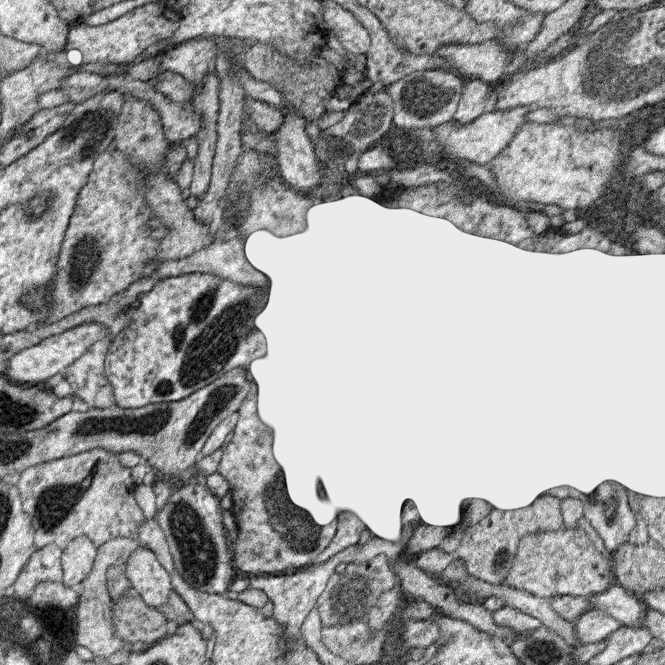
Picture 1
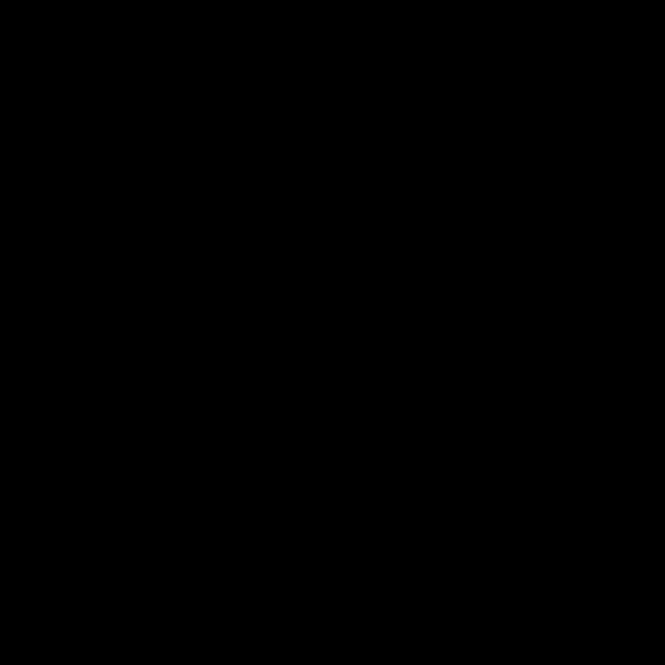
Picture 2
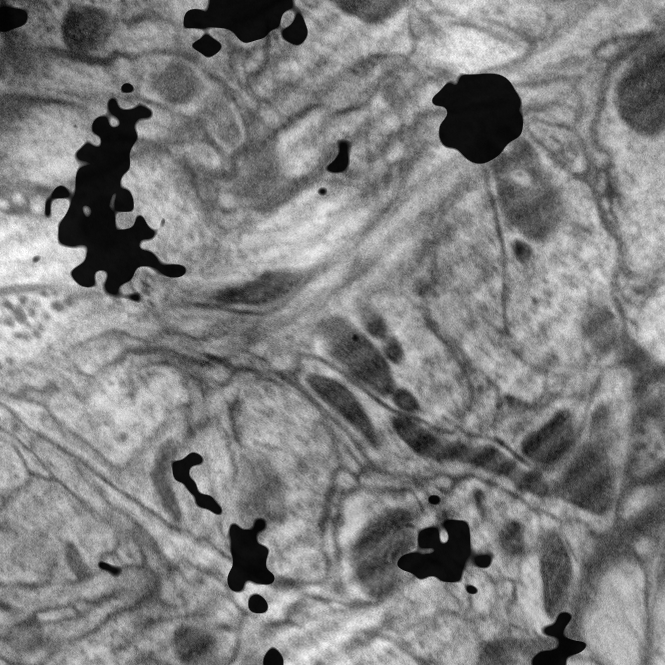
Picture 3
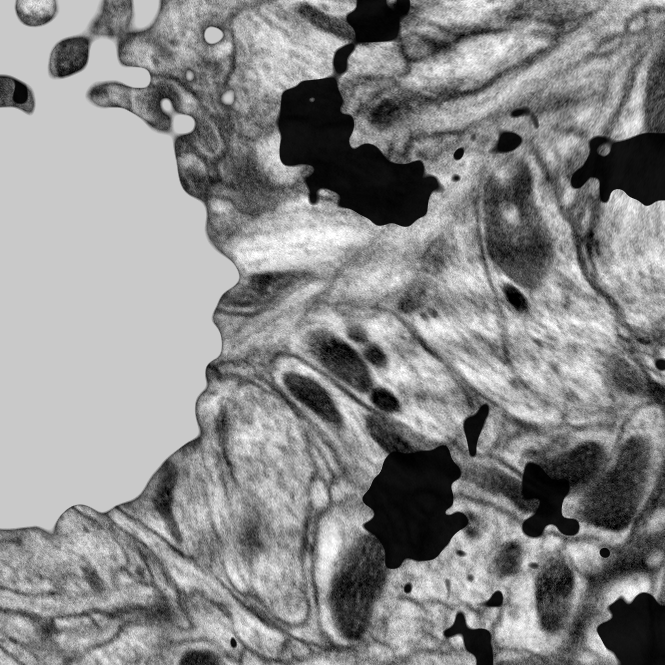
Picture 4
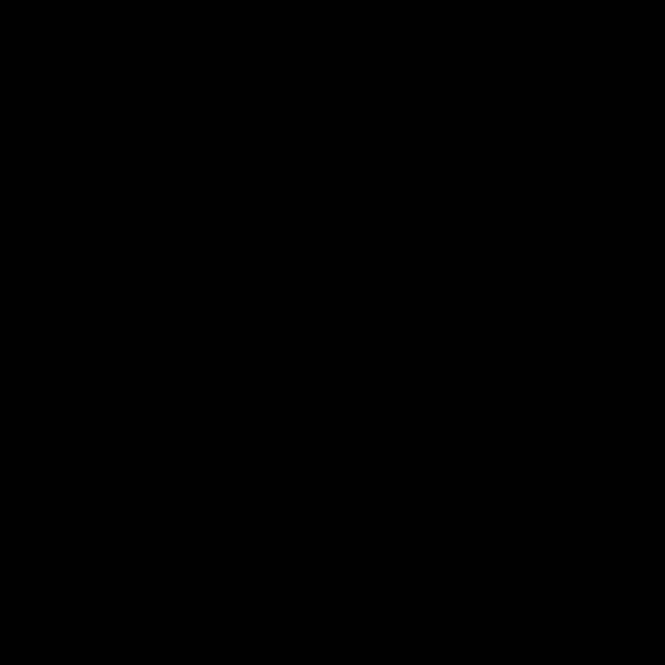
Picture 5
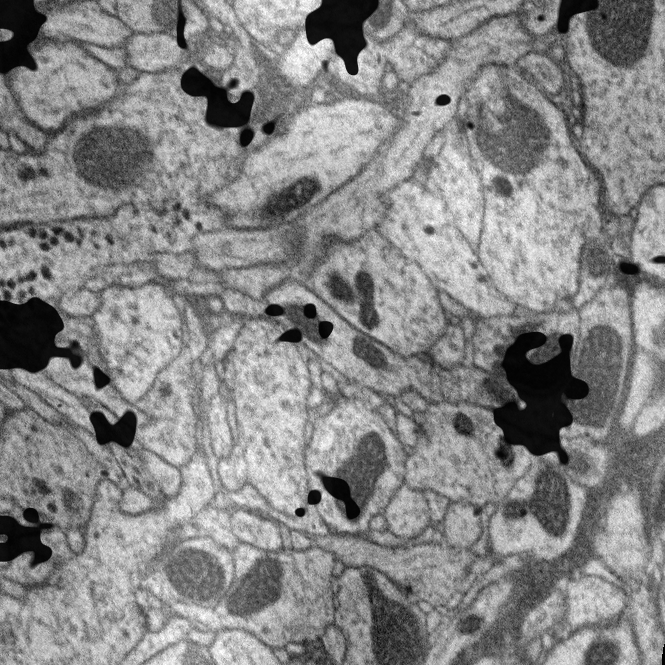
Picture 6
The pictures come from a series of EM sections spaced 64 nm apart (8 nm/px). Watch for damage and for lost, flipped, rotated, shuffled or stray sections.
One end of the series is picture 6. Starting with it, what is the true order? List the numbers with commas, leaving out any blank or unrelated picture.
6, 4, 3, 1

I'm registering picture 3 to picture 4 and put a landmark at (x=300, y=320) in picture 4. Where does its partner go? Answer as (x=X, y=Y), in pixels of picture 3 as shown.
(x=322, y=319)

